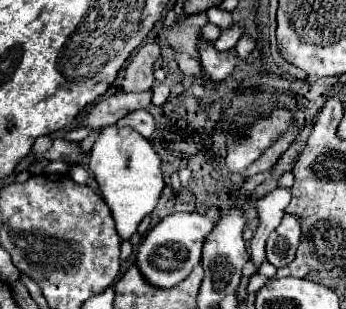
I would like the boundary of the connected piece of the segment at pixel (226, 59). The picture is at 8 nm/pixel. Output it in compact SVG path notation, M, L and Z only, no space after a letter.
M201 40L197 44L197 52L199 52L199 64L205 72L205 76L211 78L211 82L223 82L237 64L237 52L235 50L225 50L225 52L217 52L213 42L209 40Z

